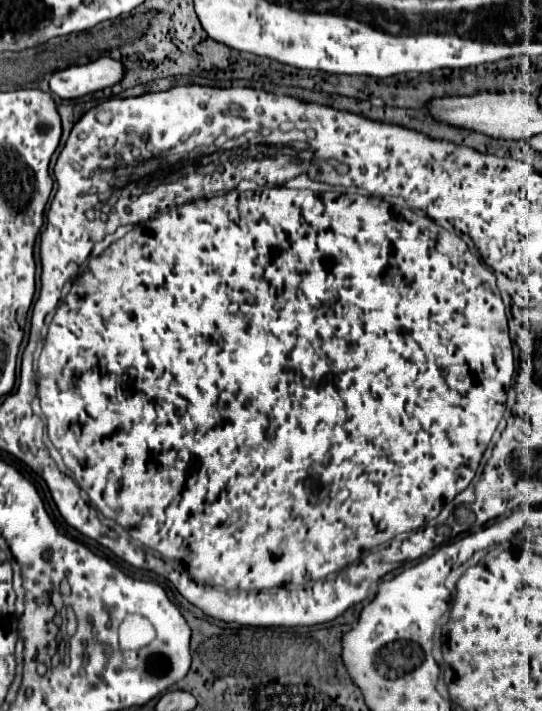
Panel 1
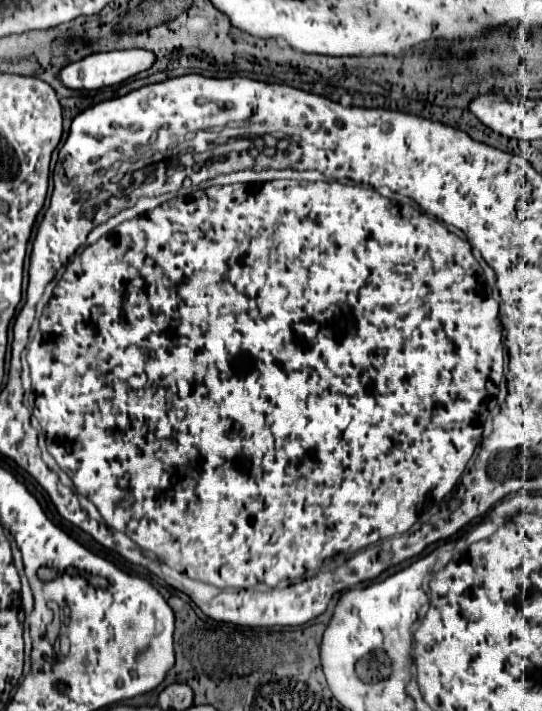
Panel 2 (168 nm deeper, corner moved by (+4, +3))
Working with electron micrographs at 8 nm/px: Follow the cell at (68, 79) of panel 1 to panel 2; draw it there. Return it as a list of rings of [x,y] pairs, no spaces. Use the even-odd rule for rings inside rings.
[[[146,49],[90,53],[60,71],[60,81],[70,89],[100,89],[122,83],[154,65],[156,55]]]

